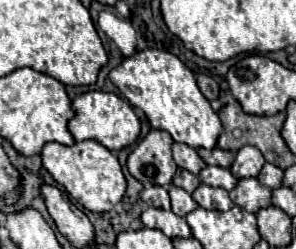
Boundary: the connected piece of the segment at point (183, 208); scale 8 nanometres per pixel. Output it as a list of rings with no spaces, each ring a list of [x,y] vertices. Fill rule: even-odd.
[[[172,185],[168,189],[168,193],[170,193],[170,201],[172,201],[172,211],[176,215],[180,215],[180,217],[184,217],[186,213],[190,213],[190,211],[194,211],[198,207],[198,203],[192,199],[192,195],[186,193],[182,187]]]

